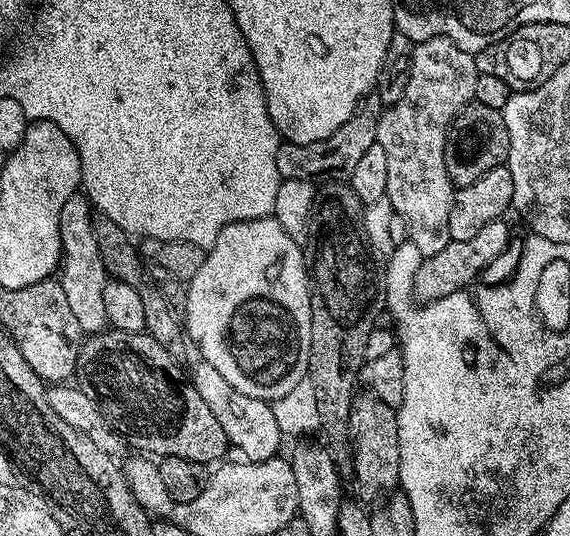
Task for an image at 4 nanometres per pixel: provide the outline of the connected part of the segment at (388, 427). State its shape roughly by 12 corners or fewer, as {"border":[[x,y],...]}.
{"border":[[355,396],[350,412],[357,500],[399,488],[395,406]]}

